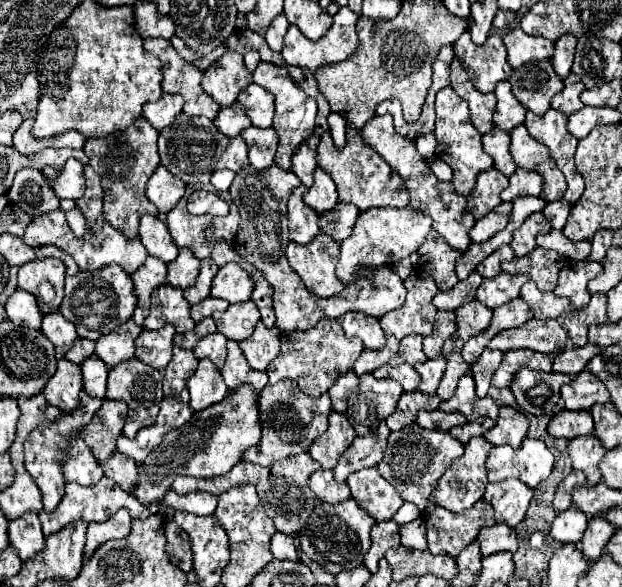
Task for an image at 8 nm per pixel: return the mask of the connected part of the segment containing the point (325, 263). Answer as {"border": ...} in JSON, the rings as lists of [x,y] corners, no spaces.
{"border":[[[317,234],[309,244],[301,246],[295,242],[289,242],[287,246],[287,258],[289,258],[289,266],[299,274],[301,282],[307,286],[309,292],[329,298],[335,296],[343,290],[343,282],[337,278],[335,274],[335,264],[337,264],[337,254],[339,254],[339,242],[335,242],[333,238],[325,236],[325,234]]]}

